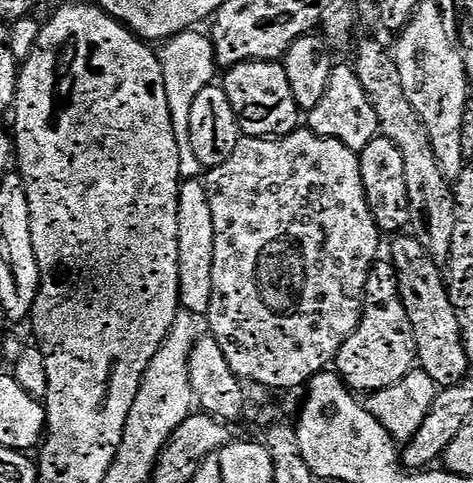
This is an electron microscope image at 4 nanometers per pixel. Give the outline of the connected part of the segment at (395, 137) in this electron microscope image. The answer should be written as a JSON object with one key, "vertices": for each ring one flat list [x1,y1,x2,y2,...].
{"vertices":[[368,38,361,44,360,51,356,54,354,69,370,104,374,106,374,113,380,125,380,134,386,140,390,140,390,144,394,144,394,148,398,148,398,152,402,154,402,164,406,168,408,226,410,227,411,237,416,238,418,244,422,244,422,248,426,248,426,256,437,267,445,267,450,256,450,244,454,236,454,220,456,219,456,196,453,183,441,173,440,165,432,152,428,133,424,131,424,125,420,123,420,117,414,112,414,108,410,108,410,100,406,100,406,92,402,92,402,84,398,80,395,57,389,51,388,54,384,51,382,43]]}

